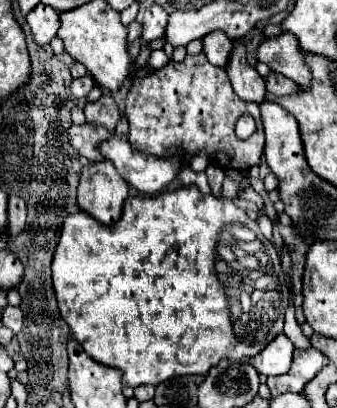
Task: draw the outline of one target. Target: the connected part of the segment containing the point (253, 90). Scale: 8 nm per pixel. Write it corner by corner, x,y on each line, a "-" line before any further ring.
235,44
235,50
233,50
229,64
227,64
227,76
233,84
235,94
243,102
257,102
257,104
265,102
265,96
267,96
265,80
251,64
247,64
243,44

